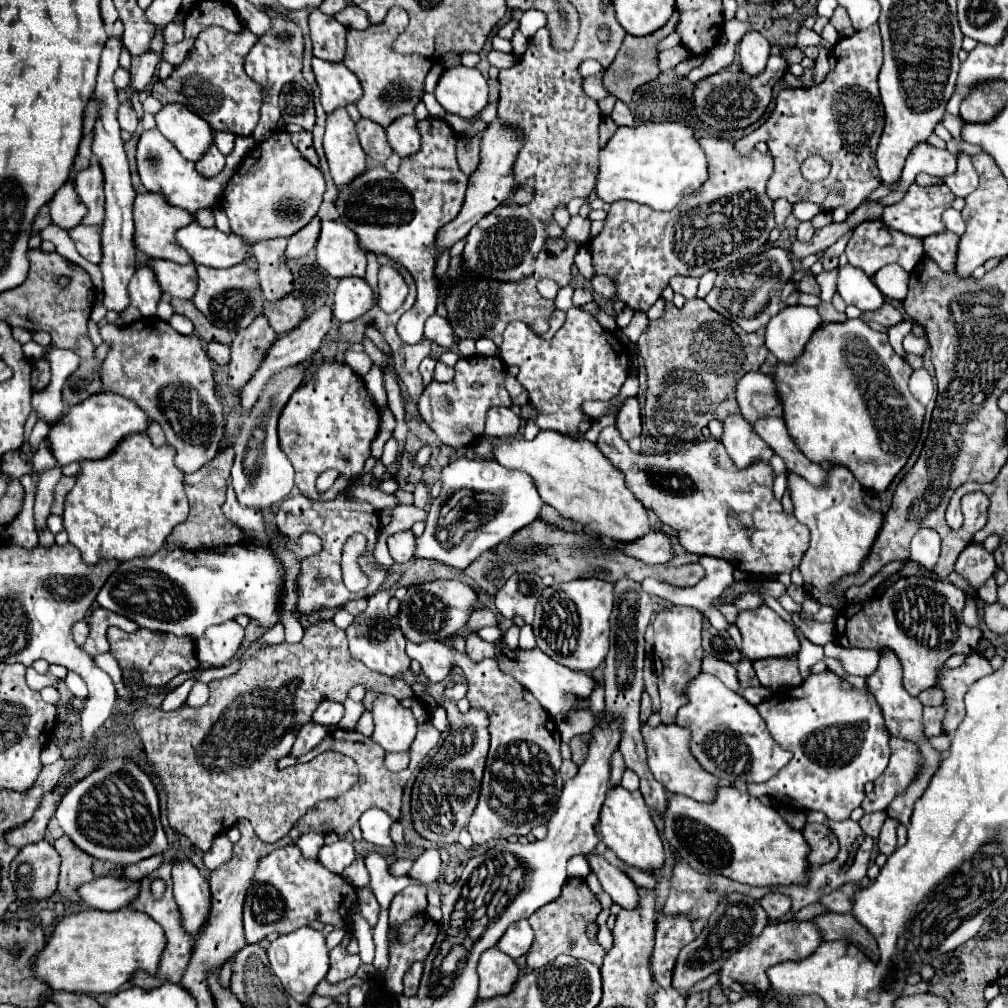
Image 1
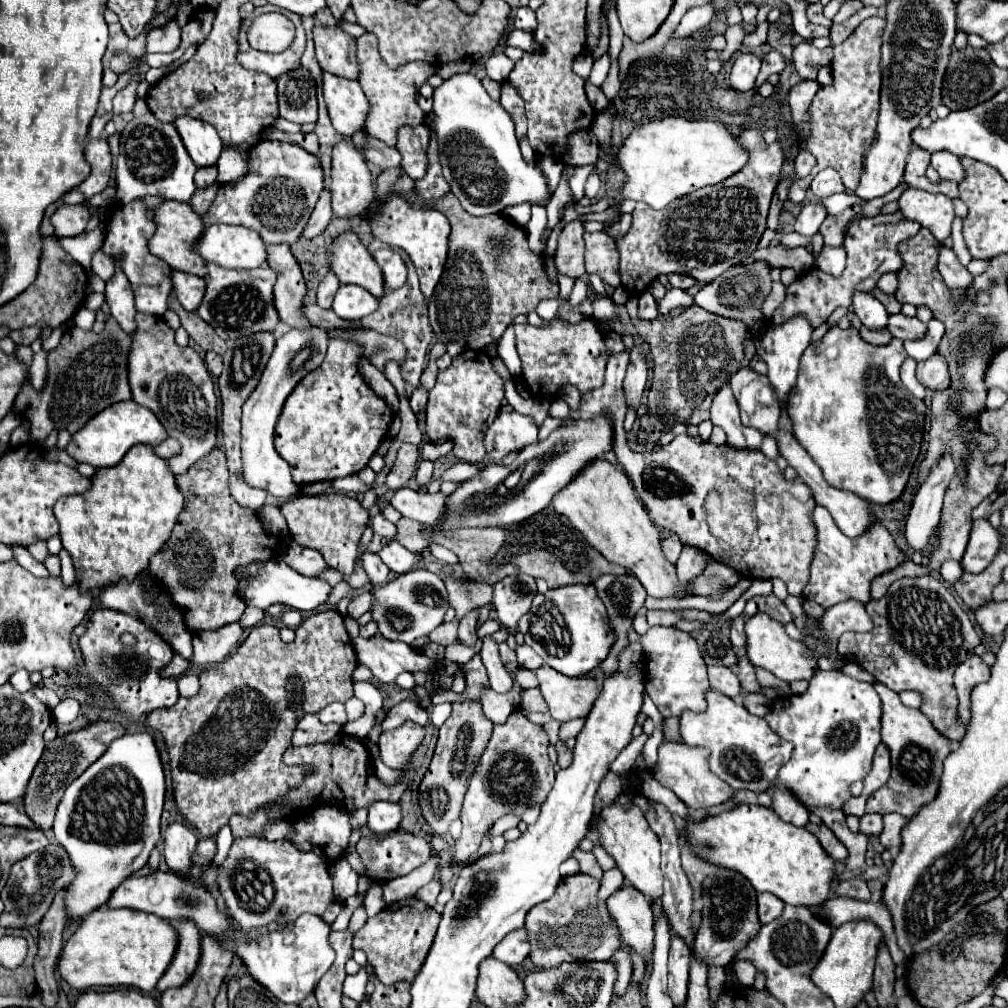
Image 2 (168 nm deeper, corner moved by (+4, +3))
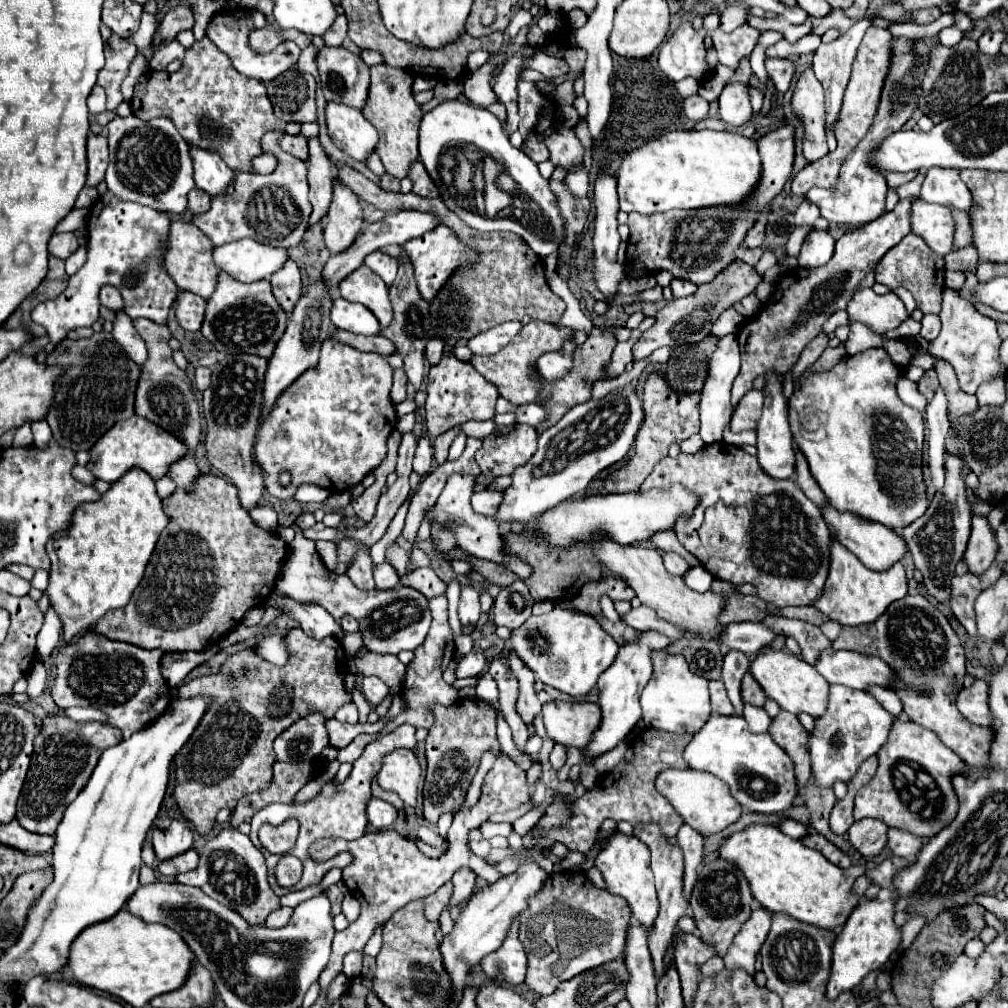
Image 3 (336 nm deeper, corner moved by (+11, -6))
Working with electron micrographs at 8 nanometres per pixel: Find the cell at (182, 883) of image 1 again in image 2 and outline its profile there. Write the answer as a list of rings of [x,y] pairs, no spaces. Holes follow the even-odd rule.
[[[170,824],[164,832],[164,860],[172,872],[188,872],[196,850],[196,836],[184,824]]]

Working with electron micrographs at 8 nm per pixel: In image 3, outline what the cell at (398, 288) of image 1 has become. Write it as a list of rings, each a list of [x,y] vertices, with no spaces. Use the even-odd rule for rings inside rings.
[[[373,251],[373,253],[369,253],[369,255],[365,257],[365,265],[367,265],[373,273],[377,273],[387,285],[391,285],[391,283],[395,281],[397,267],[399,267],[397,259],[393,259],[391,255],[387,255],[387,253],[383,253],[383,251]]]

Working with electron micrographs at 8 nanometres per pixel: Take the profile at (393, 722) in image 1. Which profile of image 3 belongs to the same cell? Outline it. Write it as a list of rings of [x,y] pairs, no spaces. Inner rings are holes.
[[[389,753],[385,767],[377,775],[377,783],[385,791],[393,791],[409,807],[417,805],[417,787],[421,777],[421,765],[415,753]]]

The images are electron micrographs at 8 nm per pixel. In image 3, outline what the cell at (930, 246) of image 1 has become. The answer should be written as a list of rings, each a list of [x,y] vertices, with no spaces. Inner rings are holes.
[[[943,291],[943,307],[941,307],[941,333],[935,341],[929,343],[929,353],[949,361],[957,373],[959,387],[963,393],[975,393],[979,383],[993,379],[995,373],[1005,373],[1005,367],[999,363],[999,345],[1001,337],[997,335],[997,323],[985,315],[981,315],[969,301],[961,299],[957,291]]]

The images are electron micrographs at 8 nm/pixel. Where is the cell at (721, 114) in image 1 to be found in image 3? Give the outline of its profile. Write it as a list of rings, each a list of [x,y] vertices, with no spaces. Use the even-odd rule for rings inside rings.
[[[765,59],[765,69],[769,79],[775,83],[779,93],[785,93],[795,75],[795,65],[789,59]]]

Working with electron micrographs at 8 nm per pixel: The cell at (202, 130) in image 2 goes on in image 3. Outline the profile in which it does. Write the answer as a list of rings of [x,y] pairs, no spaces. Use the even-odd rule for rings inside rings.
[[[193,147],[193,163],[195,163],[195,185],[203,189],[207,195],[217,197],[225,195],[229,183],[235,173],[217,157],[215,153],[205,153],[205,149]]]

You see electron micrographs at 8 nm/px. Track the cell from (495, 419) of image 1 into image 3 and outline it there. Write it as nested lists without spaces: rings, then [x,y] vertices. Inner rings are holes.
[[[529,425],[497,427],[483,439],[483,447],[475,453],[481,473],[489,479],[511,475],[517,467],[527,465],[537,451],[537,431]]]

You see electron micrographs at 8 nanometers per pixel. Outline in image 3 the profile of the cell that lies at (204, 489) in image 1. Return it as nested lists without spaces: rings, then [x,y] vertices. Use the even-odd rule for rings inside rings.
[[[211,473],[201,475],[191,493],[177,489],[173,497],[163,501],[163,511],[169,517],[169,525],[161,533],[131,601],[125,609],[121,607],[95,621],[89,631],[93,629],[93,633],[113,641],[141,645],[141,649],[161,649],[165,653],[203,651],[239,625],[245,611],[263,605],[275,587],[281,561],[287,553],[287,543],[279,535],[255,525],[239,503],[235,485]]]

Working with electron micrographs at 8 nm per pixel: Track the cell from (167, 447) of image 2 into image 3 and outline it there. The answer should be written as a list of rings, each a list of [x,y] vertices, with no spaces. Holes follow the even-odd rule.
[[[187,453],[181,461],[177,461],[177,463],[173,463],[169,467],[169,477],[177,483],[179,489],[185,489],[185,491],[193,489],[199,475],[201,475],[201,471],[199,471],[199,467],[195,463],[193,453]]]

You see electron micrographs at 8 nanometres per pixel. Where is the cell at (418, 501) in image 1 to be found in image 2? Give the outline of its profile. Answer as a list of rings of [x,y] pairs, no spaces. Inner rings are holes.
[[[422,460],[420,462],[420,466],[418,466],[418,470],[416,470],[416,476],[414,476],[414,482],[422,488],[422,486],[426,486],[426,484],[430,484],[430,480],[432,480],[432,468],[434,468],[434,464],[430,462],[430,460]]]

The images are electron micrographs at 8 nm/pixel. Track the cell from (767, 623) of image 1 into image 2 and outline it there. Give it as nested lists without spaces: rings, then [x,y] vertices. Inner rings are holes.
[[[756,614],[746,620],[746,656],[750,658],[750,662],[754,666],[770,670],[774,676],[782,678],[784,682],[810,680],[812,672],[816,668],[814,652],[808,650],[806,644],[792,640],[786,634],[784,624],[780,624],[778,620],[774,620],[768,614]]]

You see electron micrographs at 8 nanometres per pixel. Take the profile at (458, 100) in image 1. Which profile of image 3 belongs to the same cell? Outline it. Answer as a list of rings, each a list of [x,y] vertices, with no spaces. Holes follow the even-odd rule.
[[[453,99],[437,105],[433,111],[423,115],[421,127],[419,127],[419,161],[425,165],[429,177],[441,191],[441,199],[453,209],[469,227],[477,231],[509,231],[517,233],[541,259],[549,257],[553,251],[559,249],[559,245],[565,241],[565,219],[559,213],[557,197],[549,189],[549,181],[541,177],[537,163],[533,163],[521,149],[515,149],[509,143],[509,137],[503,133],[503,127],[499,125],[497,117],[491,115],[485,109],[471,107],[465,99]],[[459,147],[477,147],[477,151],[483,151],[489,155],[495,163],[503,167],[507,175],[513,177],[517,183],[519,199],[525,201],[525,213],[521,209],[515,209],[513,213],[499,211],[495,217],[489,217],[485,211],[483,191],[475,193],[461,193],[455,187],[455,171],[459,167]]]

